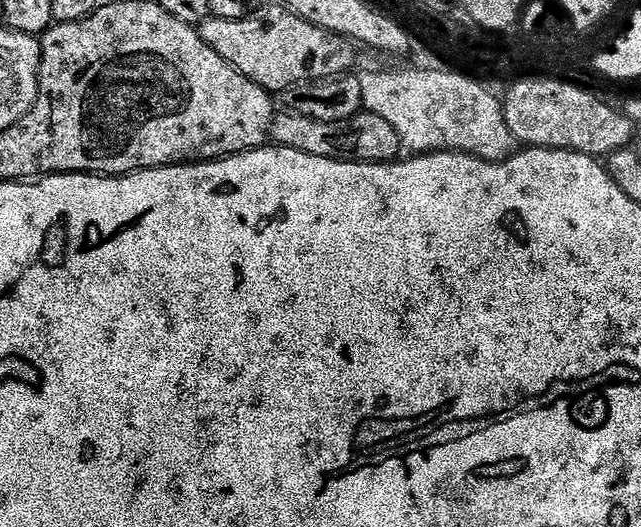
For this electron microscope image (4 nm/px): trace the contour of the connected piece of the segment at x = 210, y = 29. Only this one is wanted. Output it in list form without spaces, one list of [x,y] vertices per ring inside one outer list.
[[[283,6],[264,8],[261,12],[252,10],[237,20],[211,15],[198,26],[198,31],[210,50],[272,94],[351,73],[358,51],[357,45],[347,36],[306,22]]]

